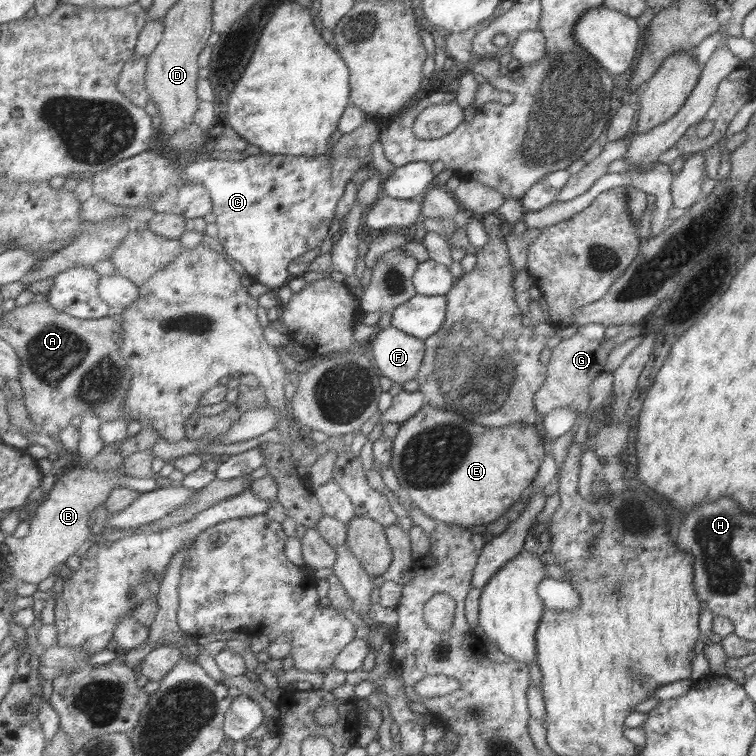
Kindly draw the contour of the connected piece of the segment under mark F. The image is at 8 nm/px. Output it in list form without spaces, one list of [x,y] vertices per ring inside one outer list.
[[[390,325],[375,333],[370,344],[382,376],[400,384],[417,378],[425,358],[425,340]]]

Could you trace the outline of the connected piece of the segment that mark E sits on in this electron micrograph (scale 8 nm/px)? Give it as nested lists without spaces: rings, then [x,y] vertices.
[[[427,403],[417,414],[401,424],[393,441],[391,467],[402,491],[412,504],[424,514],[447,525],[470,527],[492,522],[519,501],[526,487],[531,487],[539,474],[539,467],[548,452],[548,444],[538,424],[512,424],[491,428],[470,423],[454,412],[435,408]]]

